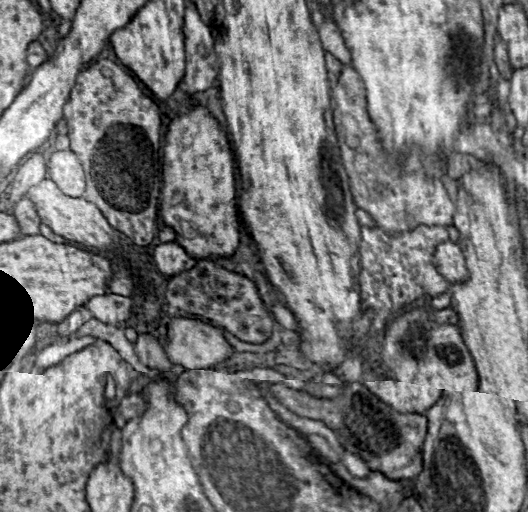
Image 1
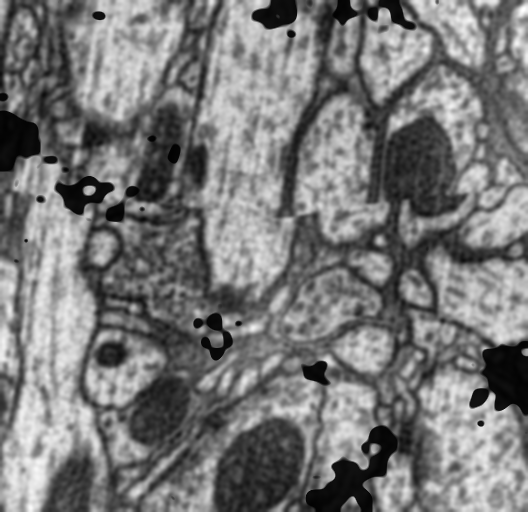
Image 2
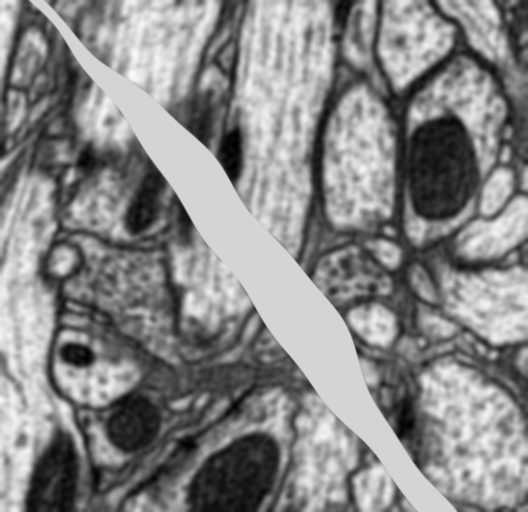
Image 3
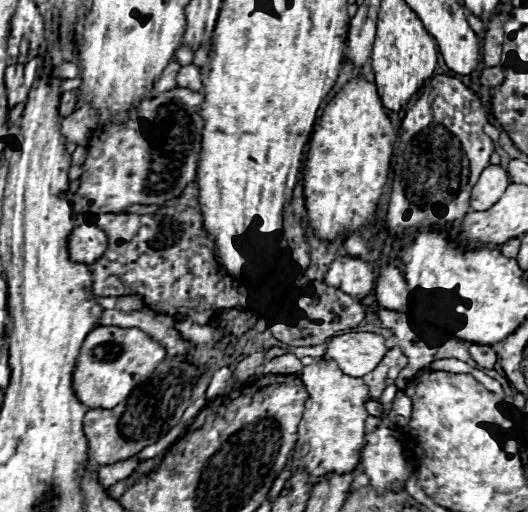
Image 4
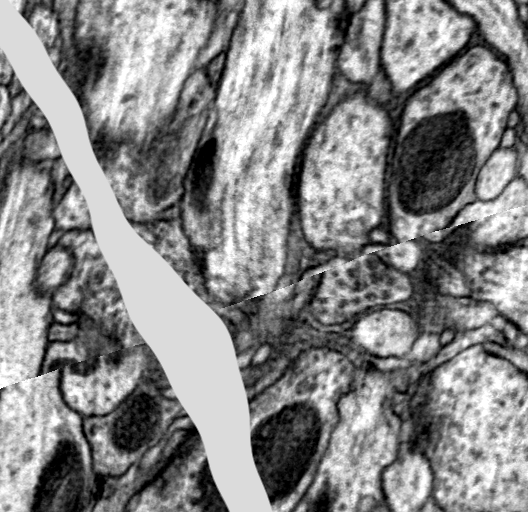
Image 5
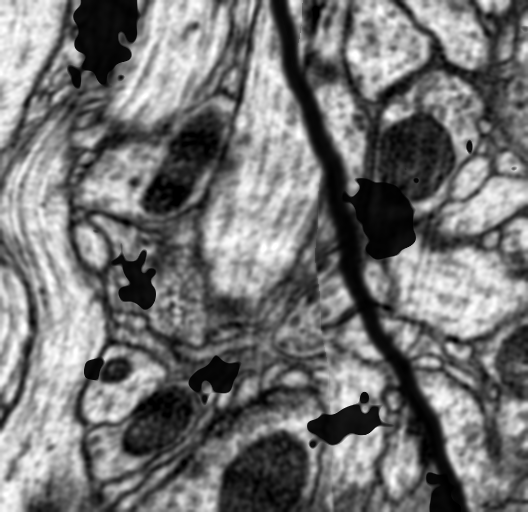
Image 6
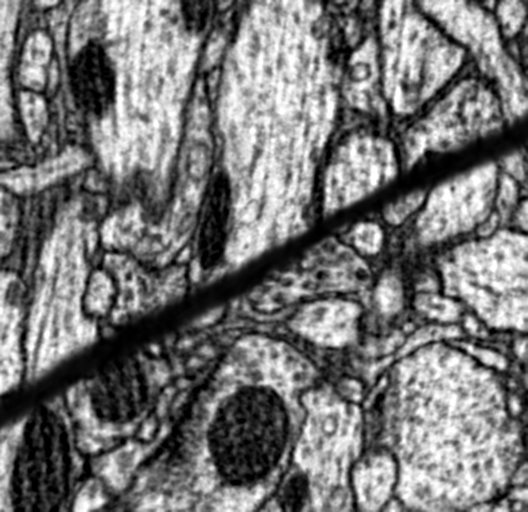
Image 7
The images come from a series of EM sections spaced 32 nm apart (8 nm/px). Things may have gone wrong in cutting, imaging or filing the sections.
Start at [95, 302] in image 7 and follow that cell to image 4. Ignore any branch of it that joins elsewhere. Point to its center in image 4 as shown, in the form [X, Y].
[87, 246]

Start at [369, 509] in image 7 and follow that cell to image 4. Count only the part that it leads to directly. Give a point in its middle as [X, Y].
[384, 463]

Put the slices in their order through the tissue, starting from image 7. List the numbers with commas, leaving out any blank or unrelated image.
7, 1, 5, 3, 2, 6, 4

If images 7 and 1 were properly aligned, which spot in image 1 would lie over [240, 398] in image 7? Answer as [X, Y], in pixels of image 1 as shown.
[250, 433]

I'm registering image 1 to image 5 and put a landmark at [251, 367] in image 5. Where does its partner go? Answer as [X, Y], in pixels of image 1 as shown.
[302, 394]

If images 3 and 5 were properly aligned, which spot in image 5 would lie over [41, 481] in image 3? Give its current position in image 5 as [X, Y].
[46, 493]

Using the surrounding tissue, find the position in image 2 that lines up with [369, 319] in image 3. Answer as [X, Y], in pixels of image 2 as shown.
[356, 346]

